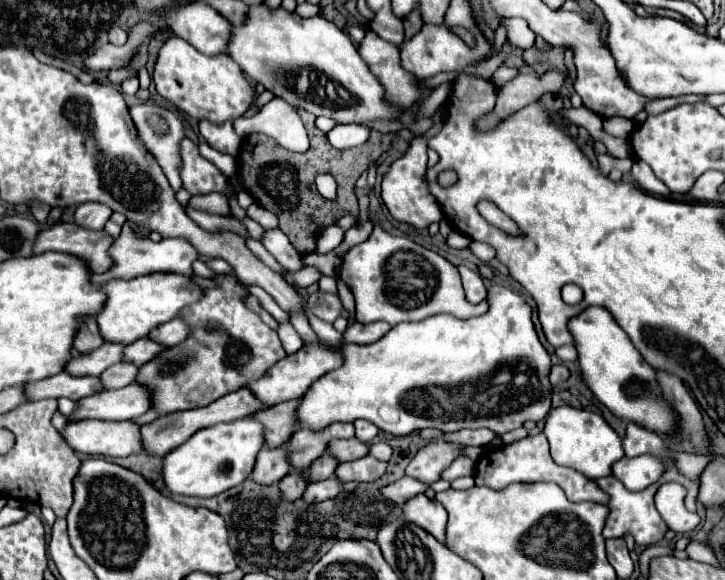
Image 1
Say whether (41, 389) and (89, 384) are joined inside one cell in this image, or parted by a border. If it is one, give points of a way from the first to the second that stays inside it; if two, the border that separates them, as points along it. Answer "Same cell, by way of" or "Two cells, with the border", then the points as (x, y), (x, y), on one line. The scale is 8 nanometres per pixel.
Same cell, by way of (65, 386)

